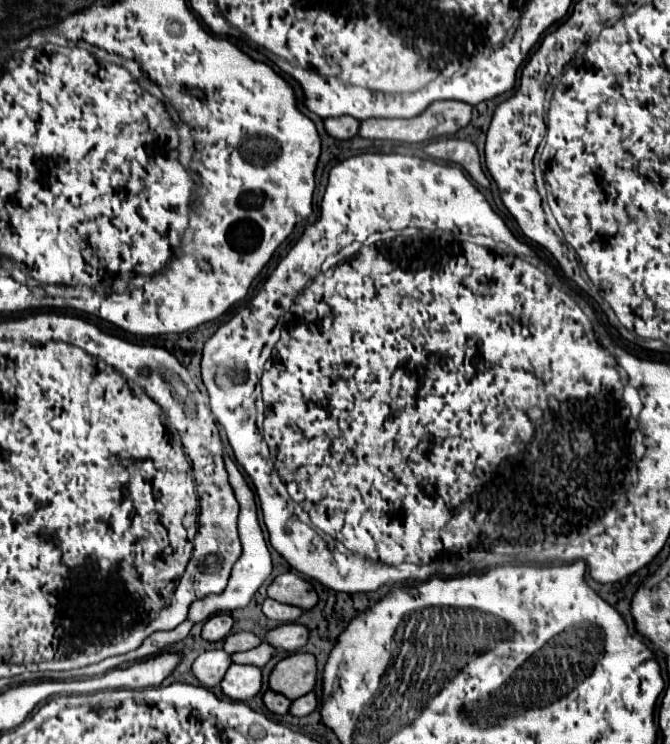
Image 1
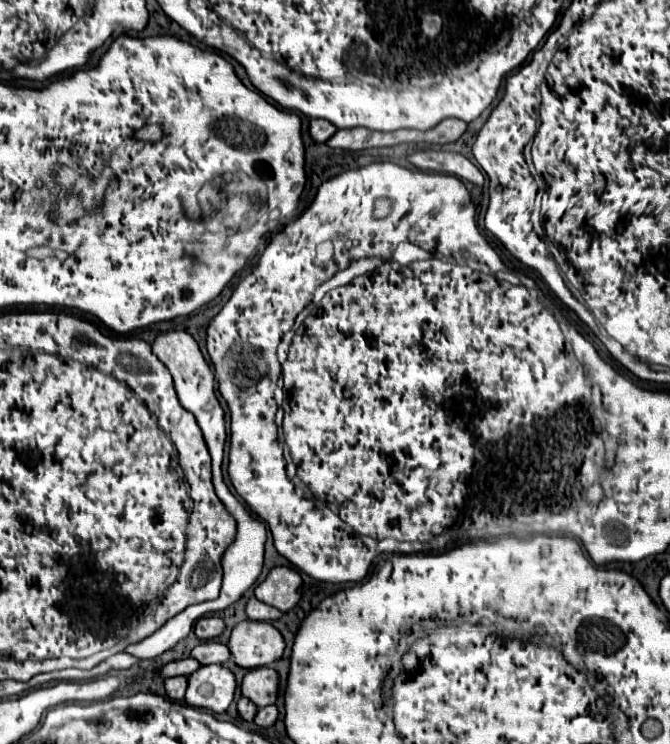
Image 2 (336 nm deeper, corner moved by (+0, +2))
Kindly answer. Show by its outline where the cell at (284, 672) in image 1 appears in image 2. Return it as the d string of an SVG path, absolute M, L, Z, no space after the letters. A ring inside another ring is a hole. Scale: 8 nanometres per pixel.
M269 667L249 671L241 683L241 693L257 707L275 703L279 695L279 673Z

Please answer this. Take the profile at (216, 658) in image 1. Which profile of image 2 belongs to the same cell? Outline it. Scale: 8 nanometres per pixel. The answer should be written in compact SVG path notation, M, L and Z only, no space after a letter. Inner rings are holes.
M185 675L167 677L167 679L165 679L165 689L167 689L169 699L173 699L173 701L183 701L185 689L187 689L187 677L185 677Z

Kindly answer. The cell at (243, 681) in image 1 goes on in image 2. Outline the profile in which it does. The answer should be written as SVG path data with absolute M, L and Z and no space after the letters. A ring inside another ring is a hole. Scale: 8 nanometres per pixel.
M205 665L189 675L185 701L197 709L223 713L235 697L237 681L231 669L223 665Z

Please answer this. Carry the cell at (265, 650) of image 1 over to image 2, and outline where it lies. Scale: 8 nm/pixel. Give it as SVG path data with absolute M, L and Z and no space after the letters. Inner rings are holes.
M187 657L181 661L167 663L159 673L163 677L173 677L173 675L191 675L191 673L195 673L195 669L199 669L199 661L195 661L193 657Z

